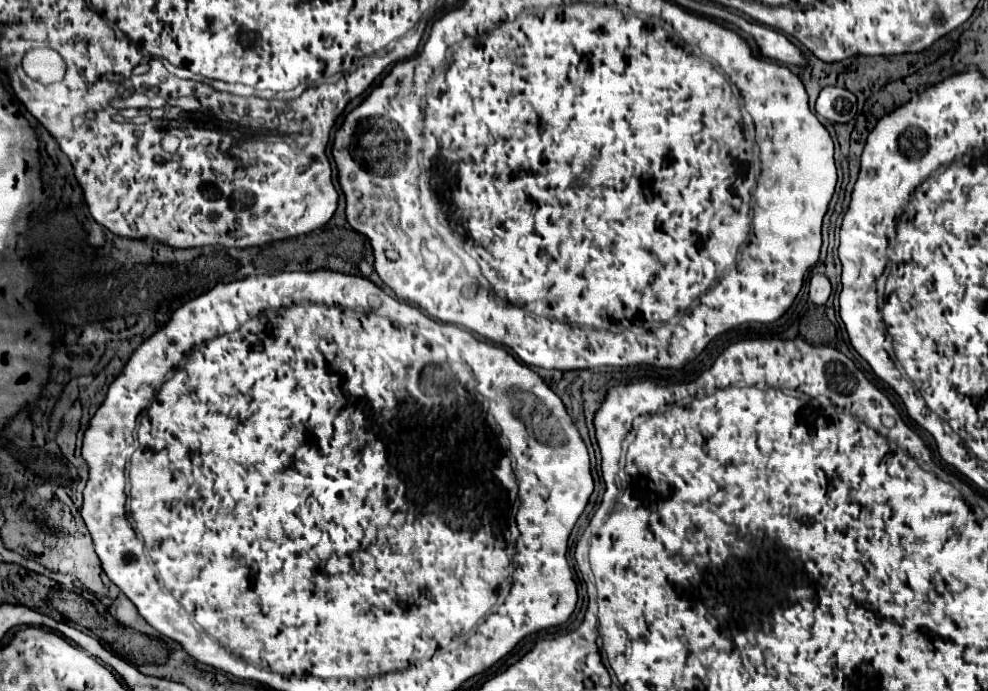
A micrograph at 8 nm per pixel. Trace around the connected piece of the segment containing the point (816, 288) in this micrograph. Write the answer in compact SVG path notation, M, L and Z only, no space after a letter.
M813 275L811 281L809 281L809 299L815 303L815 305L823 305L831 295L831 281L827 275Z

